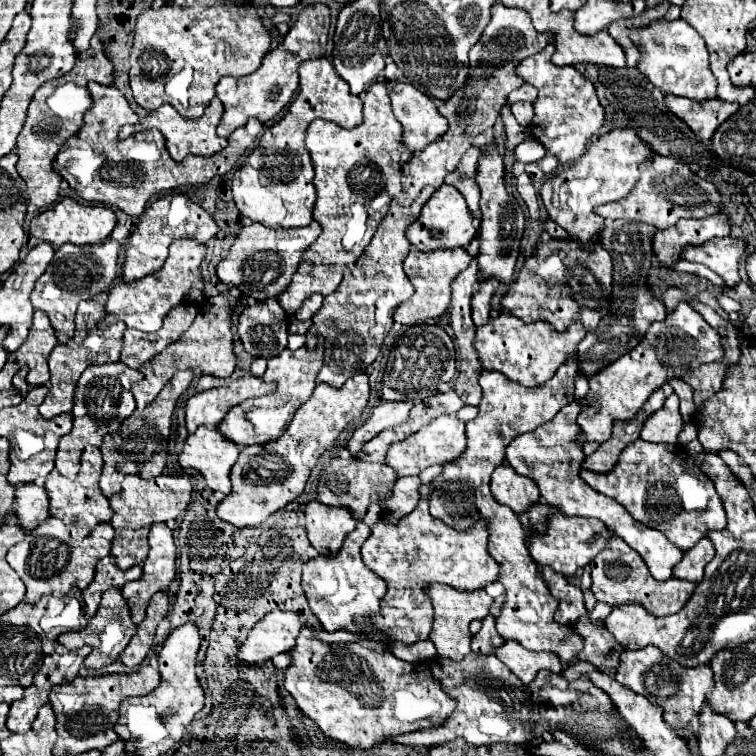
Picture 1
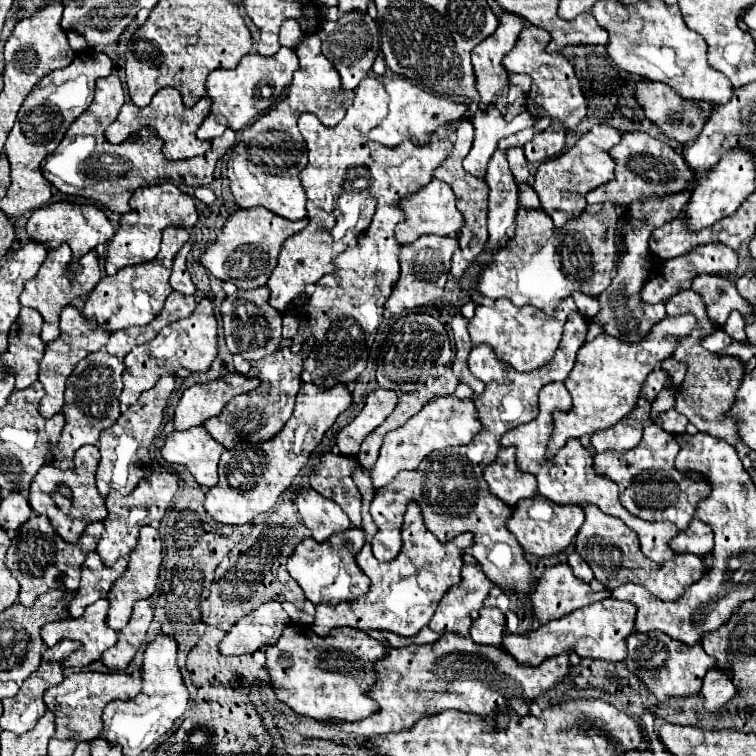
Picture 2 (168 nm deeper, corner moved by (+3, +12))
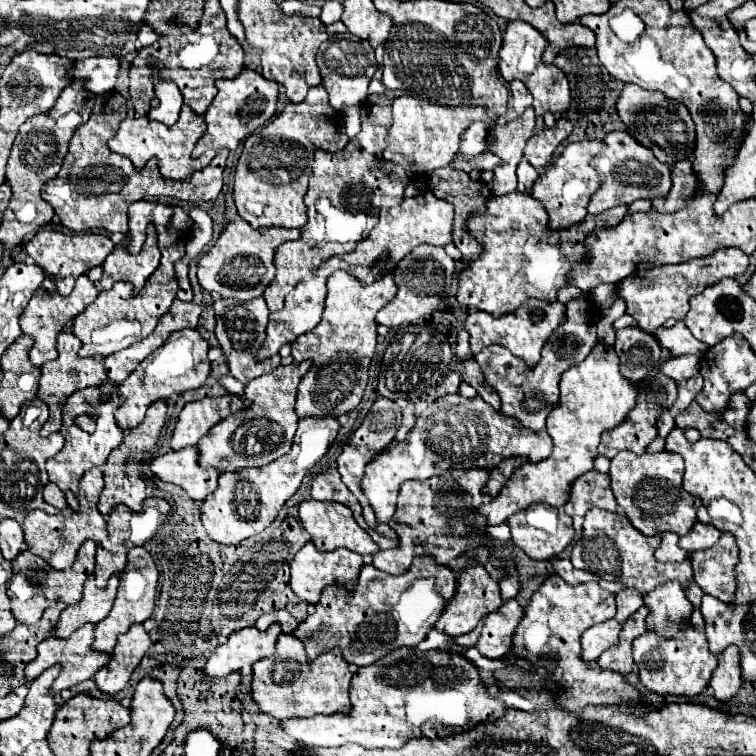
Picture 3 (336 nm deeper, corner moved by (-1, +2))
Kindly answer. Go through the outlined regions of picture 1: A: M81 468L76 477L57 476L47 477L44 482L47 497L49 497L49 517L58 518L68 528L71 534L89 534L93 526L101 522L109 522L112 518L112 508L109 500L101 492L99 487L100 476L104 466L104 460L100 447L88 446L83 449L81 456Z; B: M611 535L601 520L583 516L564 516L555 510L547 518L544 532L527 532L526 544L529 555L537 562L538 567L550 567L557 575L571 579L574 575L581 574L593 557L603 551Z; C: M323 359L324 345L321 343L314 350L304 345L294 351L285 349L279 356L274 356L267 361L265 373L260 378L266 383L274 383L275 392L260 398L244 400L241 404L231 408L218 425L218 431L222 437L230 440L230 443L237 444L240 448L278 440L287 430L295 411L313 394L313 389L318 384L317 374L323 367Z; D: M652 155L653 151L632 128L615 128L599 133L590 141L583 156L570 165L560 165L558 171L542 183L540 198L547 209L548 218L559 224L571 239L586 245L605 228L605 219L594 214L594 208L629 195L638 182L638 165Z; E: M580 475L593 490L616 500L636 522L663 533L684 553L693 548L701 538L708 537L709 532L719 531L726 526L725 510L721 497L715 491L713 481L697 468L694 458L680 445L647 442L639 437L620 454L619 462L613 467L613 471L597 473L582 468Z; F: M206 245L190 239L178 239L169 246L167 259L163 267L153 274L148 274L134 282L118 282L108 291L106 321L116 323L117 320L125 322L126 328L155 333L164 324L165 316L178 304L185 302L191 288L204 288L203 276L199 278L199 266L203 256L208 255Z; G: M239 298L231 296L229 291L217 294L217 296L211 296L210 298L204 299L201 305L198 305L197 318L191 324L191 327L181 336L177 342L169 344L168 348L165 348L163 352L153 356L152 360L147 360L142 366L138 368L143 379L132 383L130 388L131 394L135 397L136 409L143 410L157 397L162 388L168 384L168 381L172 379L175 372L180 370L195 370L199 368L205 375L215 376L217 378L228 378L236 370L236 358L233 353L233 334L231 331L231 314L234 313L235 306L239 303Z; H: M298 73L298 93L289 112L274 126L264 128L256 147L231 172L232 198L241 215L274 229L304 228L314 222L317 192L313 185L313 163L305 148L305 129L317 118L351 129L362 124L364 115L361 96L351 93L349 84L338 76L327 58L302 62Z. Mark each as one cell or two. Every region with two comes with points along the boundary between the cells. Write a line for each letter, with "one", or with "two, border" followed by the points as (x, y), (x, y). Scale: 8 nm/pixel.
A: one
B: one
C: one
D: one
E: one
F: one
G: one
H: one

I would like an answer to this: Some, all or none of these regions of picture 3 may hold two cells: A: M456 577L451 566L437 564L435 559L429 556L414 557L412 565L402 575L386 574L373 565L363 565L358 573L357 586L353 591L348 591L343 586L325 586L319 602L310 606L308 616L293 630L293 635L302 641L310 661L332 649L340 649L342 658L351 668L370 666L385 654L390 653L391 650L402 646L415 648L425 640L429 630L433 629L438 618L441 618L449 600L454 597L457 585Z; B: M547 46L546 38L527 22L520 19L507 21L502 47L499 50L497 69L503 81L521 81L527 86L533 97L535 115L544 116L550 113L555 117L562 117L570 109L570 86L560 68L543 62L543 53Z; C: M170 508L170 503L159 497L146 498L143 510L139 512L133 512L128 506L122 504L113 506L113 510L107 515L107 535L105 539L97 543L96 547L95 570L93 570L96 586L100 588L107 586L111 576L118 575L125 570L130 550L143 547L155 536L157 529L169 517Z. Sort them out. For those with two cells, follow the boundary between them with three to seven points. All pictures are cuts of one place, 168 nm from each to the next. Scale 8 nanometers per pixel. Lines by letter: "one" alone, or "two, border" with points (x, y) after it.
A: one
B: one
C: one

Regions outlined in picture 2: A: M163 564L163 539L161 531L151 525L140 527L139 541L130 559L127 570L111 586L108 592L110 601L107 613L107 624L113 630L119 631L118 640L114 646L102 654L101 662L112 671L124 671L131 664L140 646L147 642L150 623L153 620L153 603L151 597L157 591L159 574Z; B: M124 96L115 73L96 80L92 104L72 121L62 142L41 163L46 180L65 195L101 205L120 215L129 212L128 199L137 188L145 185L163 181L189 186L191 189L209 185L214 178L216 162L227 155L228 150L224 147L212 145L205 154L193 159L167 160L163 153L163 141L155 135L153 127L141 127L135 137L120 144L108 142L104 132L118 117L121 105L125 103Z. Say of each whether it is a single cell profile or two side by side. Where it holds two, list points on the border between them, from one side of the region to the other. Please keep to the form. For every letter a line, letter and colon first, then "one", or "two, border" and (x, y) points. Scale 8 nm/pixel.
A: two, border (150, 599), (140, 598), (133, 605), (131, 616), (125, 625), (118, 630)
B: one

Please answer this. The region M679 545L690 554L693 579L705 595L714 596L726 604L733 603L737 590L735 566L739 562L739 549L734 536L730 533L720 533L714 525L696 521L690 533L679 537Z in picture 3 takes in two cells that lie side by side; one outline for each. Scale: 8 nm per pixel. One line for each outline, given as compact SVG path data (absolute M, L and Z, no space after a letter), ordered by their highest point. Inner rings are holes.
M696 521L690 533L679 537L679 545L680 548L687 550L687 553L691 554L697 550L709 549L710 546L718 542L720 535L718 527Z
M721 533L720 539L709 549L697 550L689 555L693 579L705 595L714 596L728 604L735 599L737 577L735 566L739 562L739 549L730 533Z

